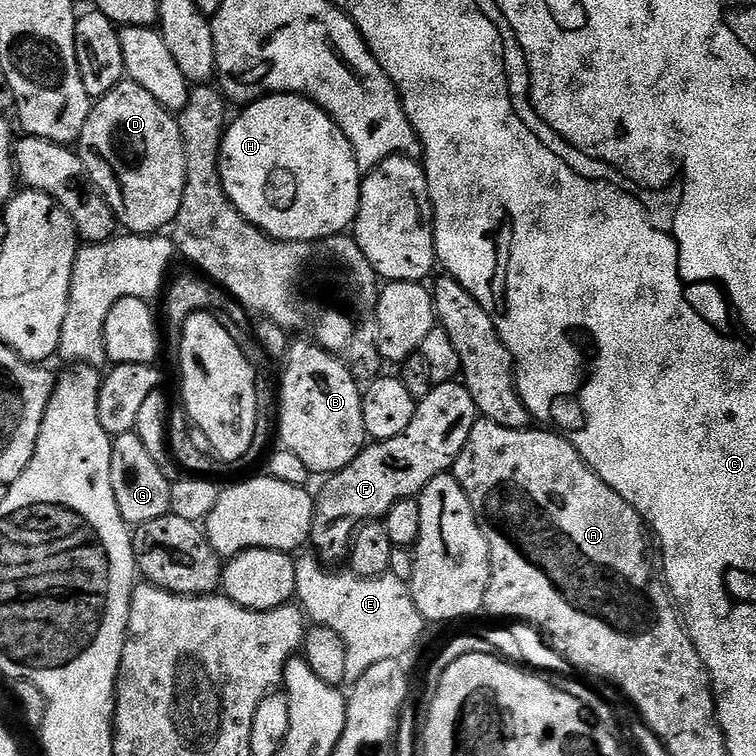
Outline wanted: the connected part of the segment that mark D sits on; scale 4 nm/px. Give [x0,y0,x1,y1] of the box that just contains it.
[78,78,186,236]

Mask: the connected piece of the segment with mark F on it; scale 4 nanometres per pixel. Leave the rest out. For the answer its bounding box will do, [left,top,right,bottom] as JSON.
[310,382,478,566]

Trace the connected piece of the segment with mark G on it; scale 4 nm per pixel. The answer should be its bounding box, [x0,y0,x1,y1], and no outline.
[110,431,172,526]

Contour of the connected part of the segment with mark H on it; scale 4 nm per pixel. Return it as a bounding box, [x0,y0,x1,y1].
[220,94,362,240]

